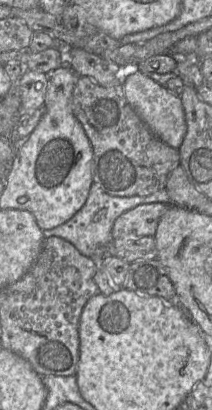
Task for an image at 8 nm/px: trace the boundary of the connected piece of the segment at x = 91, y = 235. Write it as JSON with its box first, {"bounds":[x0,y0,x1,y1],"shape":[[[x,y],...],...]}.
{"bounds":[43,183,171,257],"shape":[[[93,183],[83,207],[70,220],[51,230],[43,231],[43,234],[45,239],[53,236],[63,238],[82,255],[91,257],[97,249],[106,249],[113,241],[112,228],[120,215],[139,205],[151,203],[171,204],[165,188],[145,197],[116,197],[105,193],[97,184]]]}

